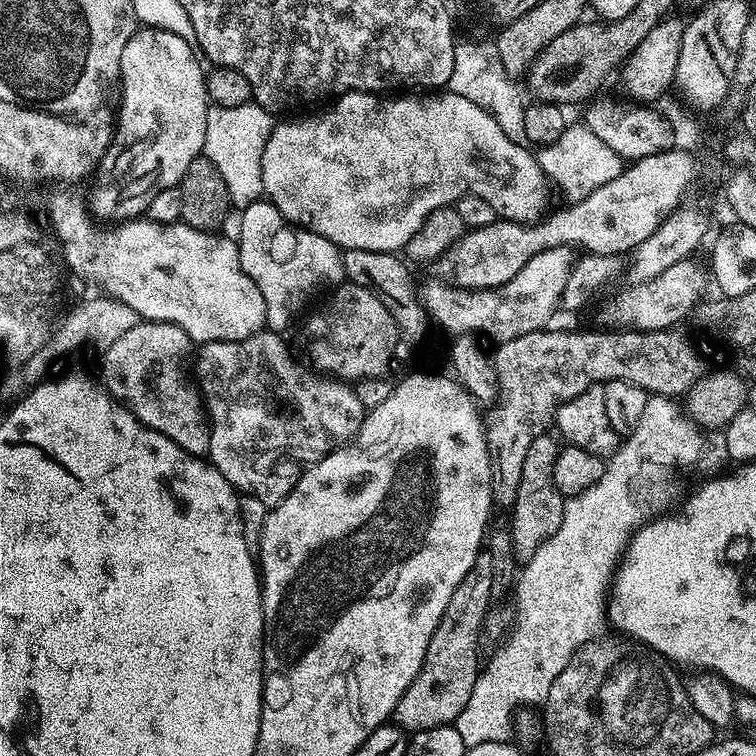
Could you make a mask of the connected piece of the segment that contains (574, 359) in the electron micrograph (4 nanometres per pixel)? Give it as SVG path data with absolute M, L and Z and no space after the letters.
M679 327L665 328L662 332L633 332L631 330L604 330L608 332L550 332L541 330L501 343L494 352L497 393L492 408L486 412L484 437L488 439L488 452L492 456L495 479L492 481L492 503L511 509L518 494L518 482L522 478L522 461L526 450L534 438L545 435L553 427L557 408L572 399L578 398L586 389L596 385L605 385L608 380L625 380L636 384L653 396L680 398L700 377L696 368L676 366L676 356L680 360L695 362L688 356L688 348L680 344L676 336Z

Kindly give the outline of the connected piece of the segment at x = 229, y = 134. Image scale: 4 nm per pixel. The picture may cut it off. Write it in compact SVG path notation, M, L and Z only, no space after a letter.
M255 102L225 108L212 106L208 109L203 155L214 162L214 166L218 166L218 174L222 174L226 182L228 199L233 209L243 210L261 199L264 190L262 150L266 150L266 142L273 127L273 113Z

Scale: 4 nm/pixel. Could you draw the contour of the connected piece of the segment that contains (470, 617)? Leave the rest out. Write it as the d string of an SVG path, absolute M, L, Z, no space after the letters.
M484 550L450 596L446 610L431 635L423 666L396 704L394 720L399 727L413 733L433 729L434 726L453 725L463 707L470 702L474 682L480 673L480 636L484 618L491 602L494 602L492 592L493 558L491 551Z

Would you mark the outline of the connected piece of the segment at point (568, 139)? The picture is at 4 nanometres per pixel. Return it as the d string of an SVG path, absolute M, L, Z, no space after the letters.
M568 126L556 142L539 149L538 159L545 175L555 185L557 183L572 202L586 198L608 182L614 182L614 178L618 178L626 167L625 161L618 154L614 154L610 146L602 144L583 126Z

